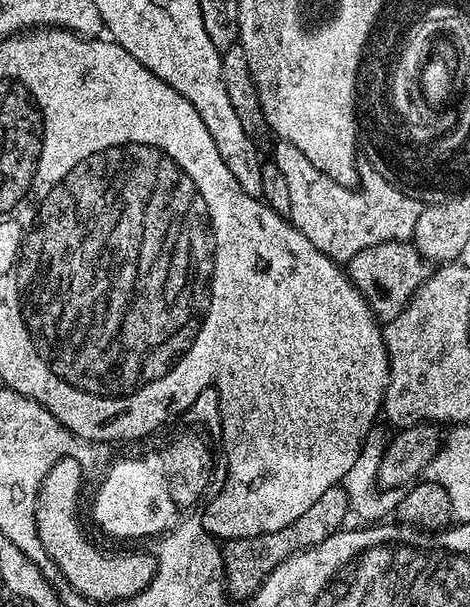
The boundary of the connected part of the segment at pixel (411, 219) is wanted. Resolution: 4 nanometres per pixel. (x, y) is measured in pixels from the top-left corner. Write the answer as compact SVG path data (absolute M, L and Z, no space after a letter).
M277 141L275 145L272 161L278 166L289 190L289 223L300 230L318 252L333 258L335 263L344 264L360 250L379 245L380 242L409 241L413 237L425 205L396 190L380 177L372 165L365 162L359 165L358 188L353 188L336 183L318 171L291 143Z

